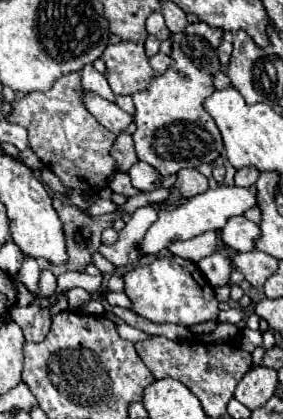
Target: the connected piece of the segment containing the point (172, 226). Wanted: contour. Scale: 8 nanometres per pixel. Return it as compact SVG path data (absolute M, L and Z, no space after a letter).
M219 186L215 190L207 190L203 194L197 194L193 198L189 198L185 204L181 204L175 210L163 210L159 208L159 204L151 204L157 212L157 222L147 230L147 236L143 240L143 254L145 256L153 256L159 254L163 248L167 248L169 244L177 242L177 240L191 240L207 230L221 230L227 222L227 218L235 216L235 214L243 214L245 210L255 206L255 188L251 190L239 190L237 186Z

